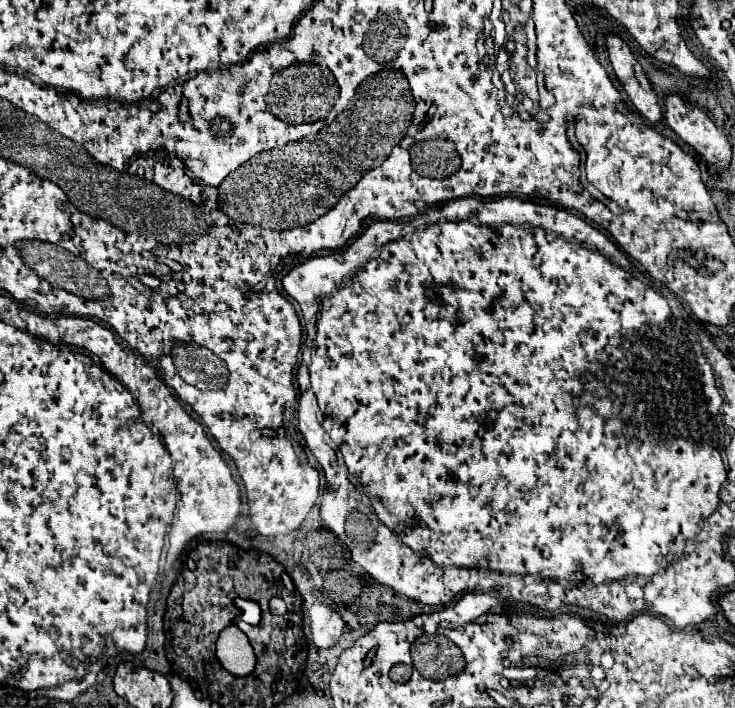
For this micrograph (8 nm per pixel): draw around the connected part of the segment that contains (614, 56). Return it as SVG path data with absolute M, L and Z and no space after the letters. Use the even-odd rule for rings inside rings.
M607 36L607 50L613 70L629 94L635 108L653 124L663 120L663 112L657 102L657 92L653 90L649 78L645 76L641 64L631 54L629 46L619 36Z

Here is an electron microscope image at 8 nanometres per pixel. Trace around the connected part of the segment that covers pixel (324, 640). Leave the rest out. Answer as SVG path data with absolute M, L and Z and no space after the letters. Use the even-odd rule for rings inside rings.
M313 604L311 608L311 634L313 634L313 644L317 648L331 648L339 640L343 630L343 620L341 616L323 606L323 604Z

